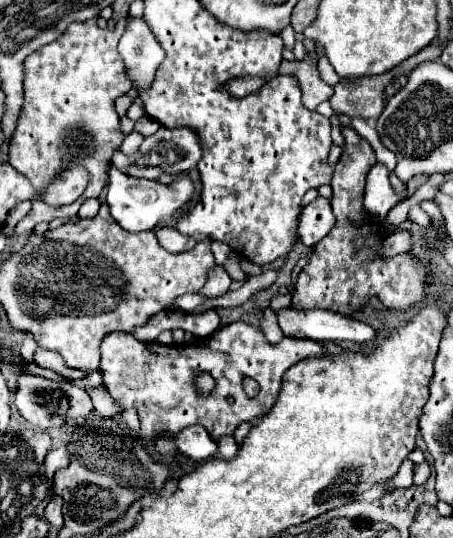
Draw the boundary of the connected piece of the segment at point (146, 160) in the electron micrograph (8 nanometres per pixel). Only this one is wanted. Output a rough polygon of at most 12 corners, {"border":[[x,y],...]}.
{"border":[[158,129],[134,157],[120,151],[112,165],[132,173],[158,167],[178,175],[196,167],[200,143],[192,129]]}

